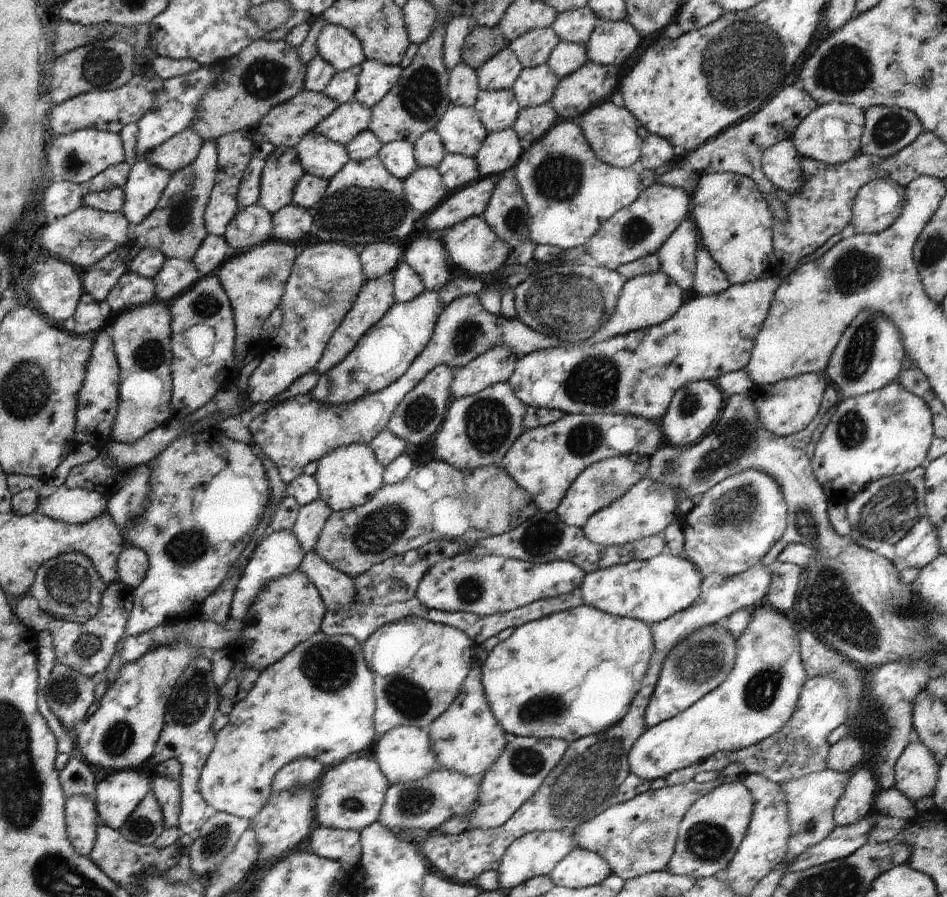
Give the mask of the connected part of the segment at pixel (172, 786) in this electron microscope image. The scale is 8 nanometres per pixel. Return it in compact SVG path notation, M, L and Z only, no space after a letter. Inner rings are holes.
M156 775L152 781L152 792L156 800L162 806L162 818L164 818L164 830L176 828L179 823L181 811L181 792L179 782L166 780Z

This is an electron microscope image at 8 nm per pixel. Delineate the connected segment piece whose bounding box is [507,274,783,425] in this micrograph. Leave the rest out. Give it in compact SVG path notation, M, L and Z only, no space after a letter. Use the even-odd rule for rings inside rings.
M776 274L764 280L730 285L722 294L693 296L666 322L609 338L598 344L588 341L580 346L572 346L572 343L566 343L564 346L518 356L514 372L507 381L516 398L525 406L558 409L568 414L630 414L660 425L680 386L700 380L716 382L720 376L746 368L757 334L768 316L772 298L782 279Z

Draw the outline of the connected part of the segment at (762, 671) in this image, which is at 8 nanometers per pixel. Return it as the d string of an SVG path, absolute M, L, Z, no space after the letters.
M767 604L755 607L750 626L736 639L734 668L724 682L674 718L646 729L628 753L629 770L656 780L687 768L718 752L752 746L784 726L792 716L807 681L798 632L781 611Z

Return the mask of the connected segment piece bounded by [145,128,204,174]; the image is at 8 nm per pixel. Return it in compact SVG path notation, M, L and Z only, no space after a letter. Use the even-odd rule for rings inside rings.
M186 128L169 138L164 144L152 149L152 152L148 152L145 161L152 162L154 166L160 166L162 170L174 174L196 160L203 141L196 131Z

